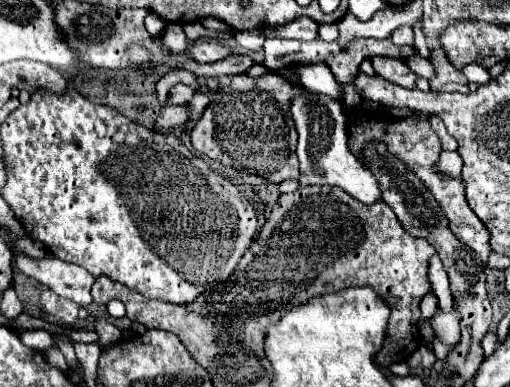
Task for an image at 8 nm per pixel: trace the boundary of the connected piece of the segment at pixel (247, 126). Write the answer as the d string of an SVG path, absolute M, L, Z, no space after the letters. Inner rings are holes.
M271 73L259 79L249 79L245 75L231 77L231 81L221 85L219 91L211 97L203 115L195 123L191 131L193 147L199 153L207 155L209 159L215 159L227 167L235 167L235 169L241 169L253 175L261 175L263 179L269 179L271 183L281 183L285 179L297 179L299 177L299 163L295 157L297 133L289 117L289 101L293 99L297 91L299 89L293 83L285 81L279 75L271 75Z

